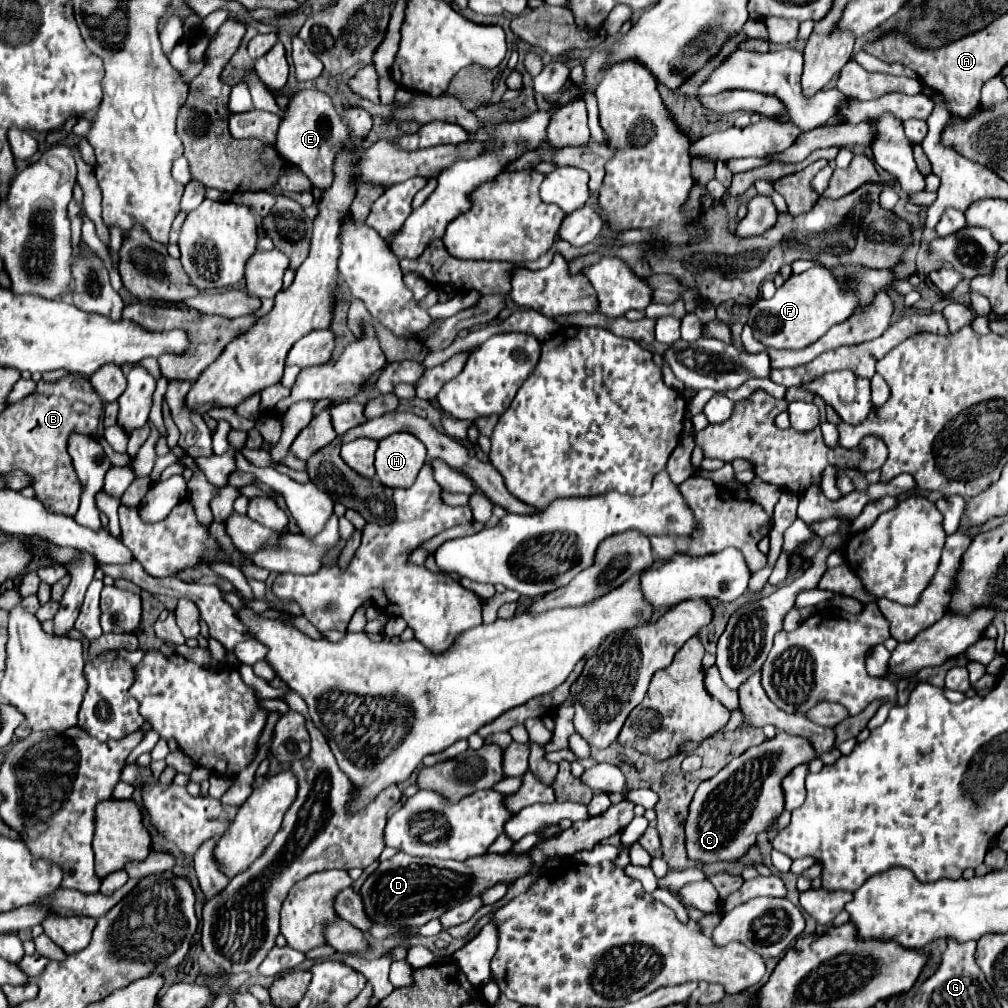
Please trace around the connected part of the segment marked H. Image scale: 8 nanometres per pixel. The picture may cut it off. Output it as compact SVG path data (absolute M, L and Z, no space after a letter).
M394 433L378 443L376 475L386 487L410 487L426 461L424 443L410 433Z

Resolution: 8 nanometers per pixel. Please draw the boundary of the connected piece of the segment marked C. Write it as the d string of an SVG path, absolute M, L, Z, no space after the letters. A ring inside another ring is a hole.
M778 733L764 743L750 747L736 757L718 775L702 781L690 803L686 819L684 847L690 859L700 863L738 861L756 843L760 831L766 831L784 811L780 781L800 763L808 763L814 749L802 737Z

